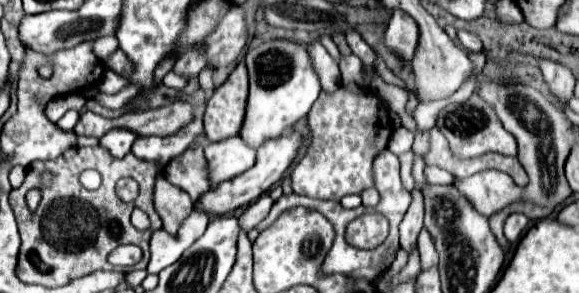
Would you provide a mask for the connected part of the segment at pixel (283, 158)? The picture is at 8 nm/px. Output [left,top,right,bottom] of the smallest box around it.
[193,131,301,215]

